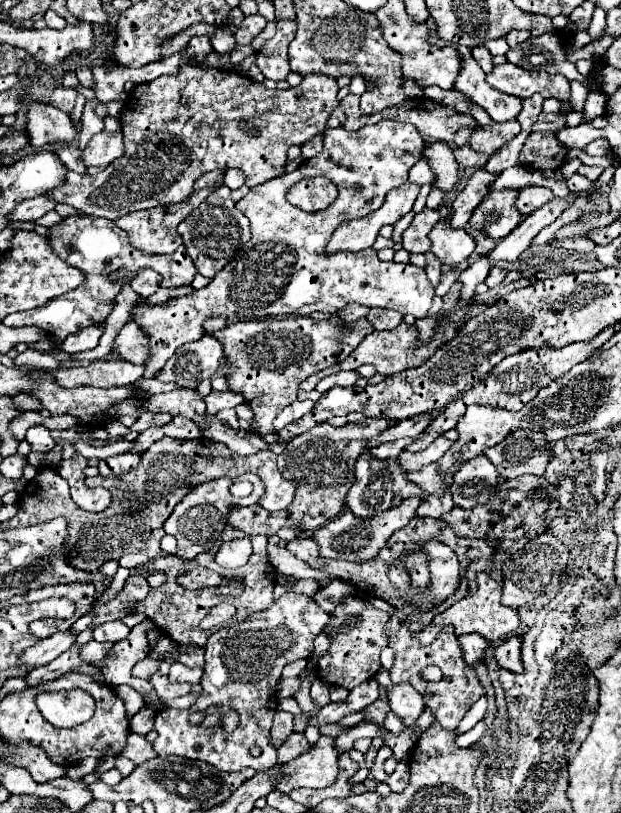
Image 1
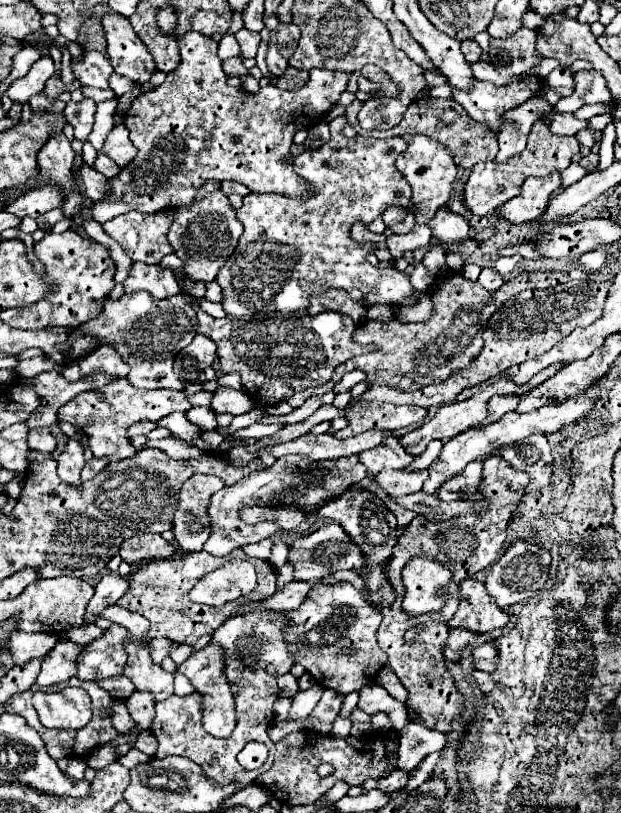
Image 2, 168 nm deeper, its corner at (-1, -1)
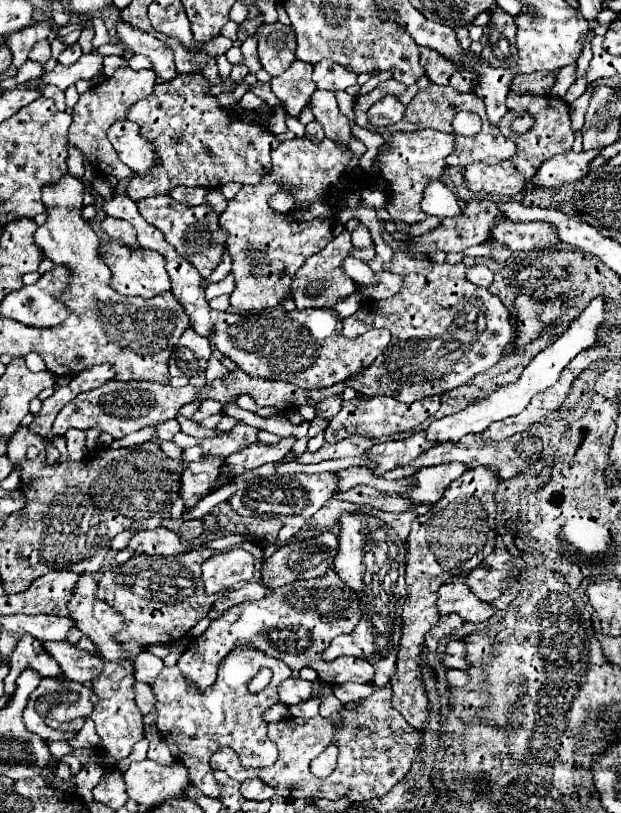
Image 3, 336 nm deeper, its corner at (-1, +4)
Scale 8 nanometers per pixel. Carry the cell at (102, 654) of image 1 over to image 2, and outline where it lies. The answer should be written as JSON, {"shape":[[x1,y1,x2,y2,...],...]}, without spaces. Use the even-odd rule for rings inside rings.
{"shape":[[58,641,56,647,44,657,38,685,58,685,74,677,76,673,76,655,82,651,80,645,72,641]]}

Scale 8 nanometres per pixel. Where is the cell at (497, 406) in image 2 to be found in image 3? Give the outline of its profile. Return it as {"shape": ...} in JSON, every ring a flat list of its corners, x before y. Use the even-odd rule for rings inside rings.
{"shape":[[596,296,588,308,580,314,580,318,576,318,568,330,554,342,550,344,546,350,538,352,530,362,528,366,524,368,524,372,520,374,520,378,516,382,510,382,510,384,504,384,500,388,496,388,490,396,486,396,484,400,478,400,470,406,466,406,464,410,456,412,456,414,450,414,450,416,444,416,440,420,434,420,430,426,428,426,428,432,426,432,426,438,428,440,434,440,434,442,460,442,462,436,466,434,476,434,476,432,484,432,492,422,496,420,504,420,508,416,516,416,520,414,528,402,532,400,534,394,546,390,548,386,552,386,556,382,556,378,560,378,562,370,568,366,568,362,572,362,572,358,584,350,584,348,590,348,594,346,594,342,598,340,598,328,602,326,604,322,604,298,602,296]]}

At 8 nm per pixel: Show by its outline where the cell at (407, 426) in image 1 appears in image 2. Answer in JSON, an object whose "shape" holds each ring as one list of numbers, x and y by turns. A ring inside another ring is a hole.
{"shape":[[368,431,362,433,358,437,350,437,350,439,336,439,334,435,322,433,322,435,304,435,300,439,294,439,290,443,282,443,276,447,266,447,266,451,270,451,274,457,282,457,282,455,302,455,308,457,312,461,328,461,328,459,340,459,344,455,354,455,366,449,372,449,376,445,382,443,382,439,388,433,384,431]]}

